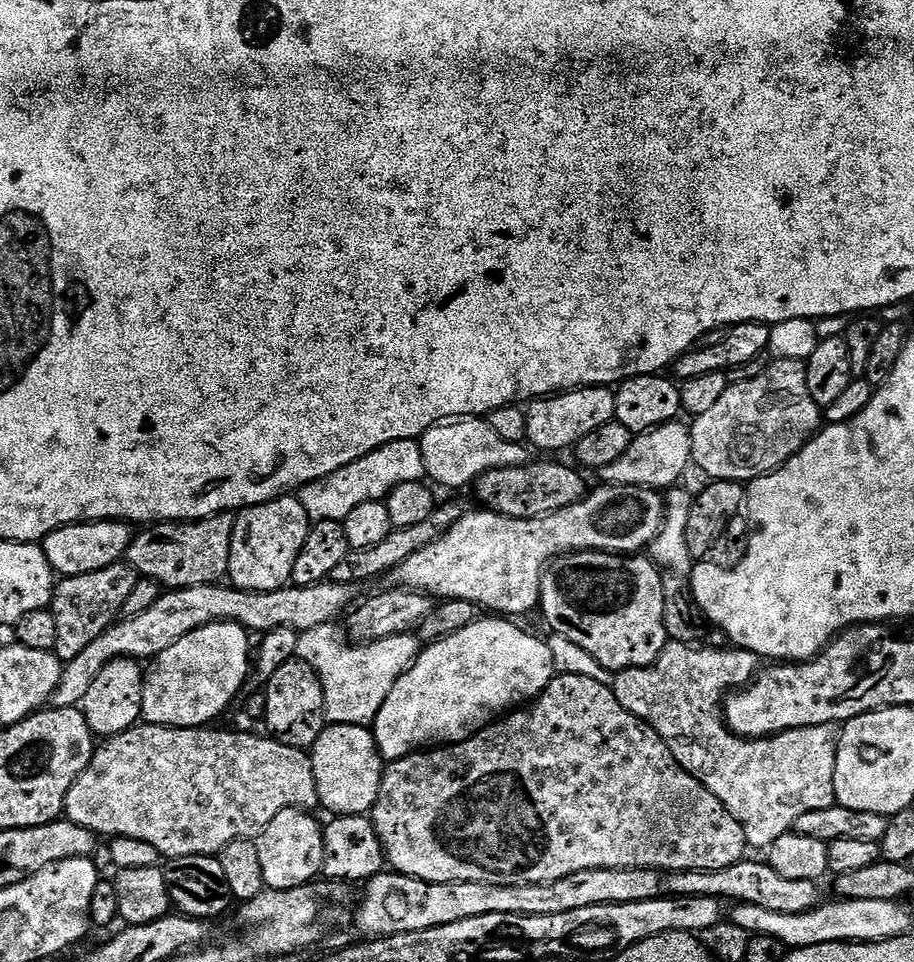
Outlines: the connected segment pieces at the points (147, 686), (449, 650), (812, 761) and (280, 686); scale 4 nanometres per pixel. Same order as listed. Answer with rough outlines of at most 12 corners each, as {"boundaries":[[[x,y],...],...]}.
{"boundaries":[[[207,624],[147,665],[143,723],[202,728],[248,676],[241,624]],[[481,618],[421,647],[371,725],[385,761],[461,744],[557,675]],[[669,642],[627,712],[771,848],[836,804],[835,724],[737,736],[761,657]],[[299,658],[263,689],[271,739],[311,750],[326,727],[320,675]]]}

